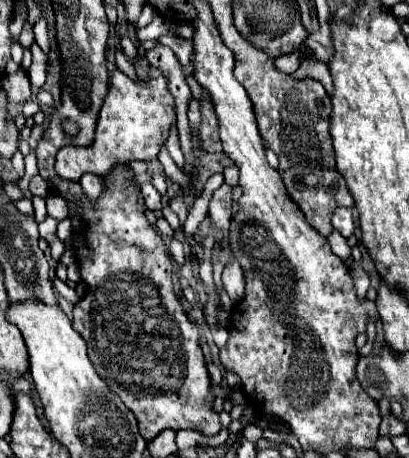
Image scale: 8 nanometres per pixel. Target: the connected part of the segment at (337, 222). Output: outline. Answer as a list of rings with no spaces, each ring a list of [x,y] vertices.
[[[337,207],[333,213],[333,227],[343,235],[351,237],[355,233],[355,219],[353,219],[353,209],[347,207]]]

